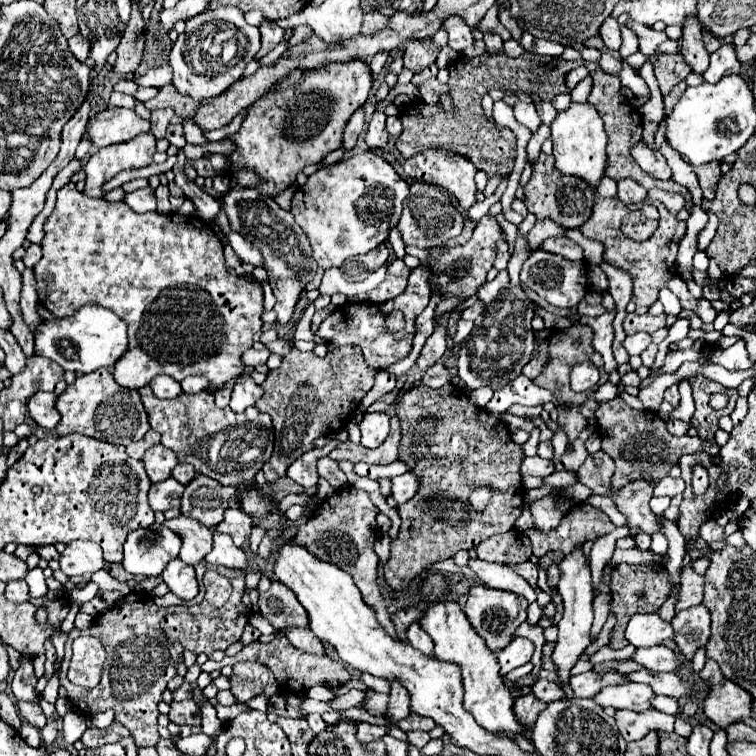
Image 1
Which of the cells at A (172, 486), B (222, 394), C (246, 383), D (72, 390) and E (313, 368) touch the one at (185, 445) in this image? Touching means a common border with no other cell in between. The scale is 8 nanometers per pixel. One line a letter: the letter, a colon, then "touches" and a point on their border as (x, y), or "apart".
A: apart
B: touches (215, 403)
C: touches (239, 412)
D: touches (144, 408)
E: touches (273, 433)

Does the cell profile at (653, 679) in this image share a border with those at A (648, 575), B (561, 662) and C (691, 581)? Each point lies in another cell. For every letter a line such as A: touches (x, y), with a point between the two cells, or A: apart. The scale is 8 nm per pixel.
A: apart
B: apart
C: apart

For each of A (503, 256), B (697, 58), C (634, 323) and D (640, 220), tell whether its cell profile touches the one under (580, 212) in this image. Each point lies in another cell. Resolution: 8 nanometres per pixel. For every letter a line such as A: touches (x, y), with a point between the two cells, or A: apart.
A: apart
B: apart
C: apart
D: apart

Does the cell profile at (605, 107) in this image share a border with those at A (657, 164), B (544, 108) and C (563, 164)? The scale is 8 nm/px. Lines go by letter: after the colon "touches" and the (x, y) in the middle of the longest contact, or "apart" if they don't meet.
A: touches (641, 168)
B: apart
C: touches (604, 131)

